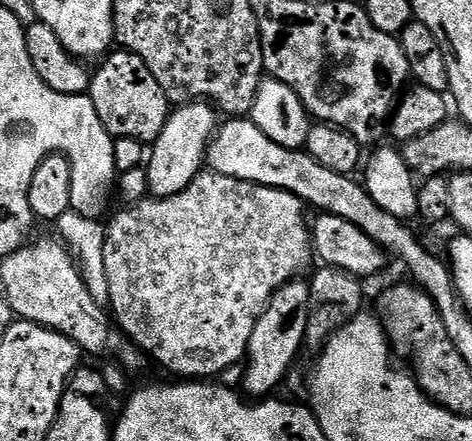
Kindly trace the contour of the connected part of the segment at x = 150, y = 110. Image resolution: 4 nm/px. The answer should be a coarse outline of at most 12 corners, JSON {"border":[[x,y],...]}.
{"border":[[111,50],[88,94],[114,139],[153,144],[172,104],[140,56]]}

